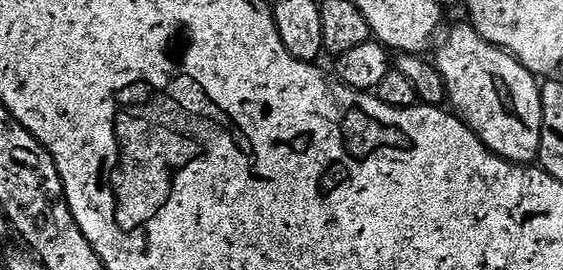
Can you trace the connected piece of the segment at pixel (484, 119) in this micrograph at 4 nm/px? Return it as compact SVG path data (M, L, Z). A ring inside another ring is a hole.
M470 23L459 29L455 37L447 33L445 39L451 45L442 42L447 53L443 51L440 76L443 77L450 108L467 128L478 135L479 141L489 152L518 165L530 166L539 156L538 147L544 129L544 105L535 97L535 90L541 85L531 85L531 78L536 74L527 77L530 71L523 73L525 66L519 69L522 63L515 65L517 58L511 53L503 57L507 50L490 45ZM459 49L463 49L463 53L459 53Z

